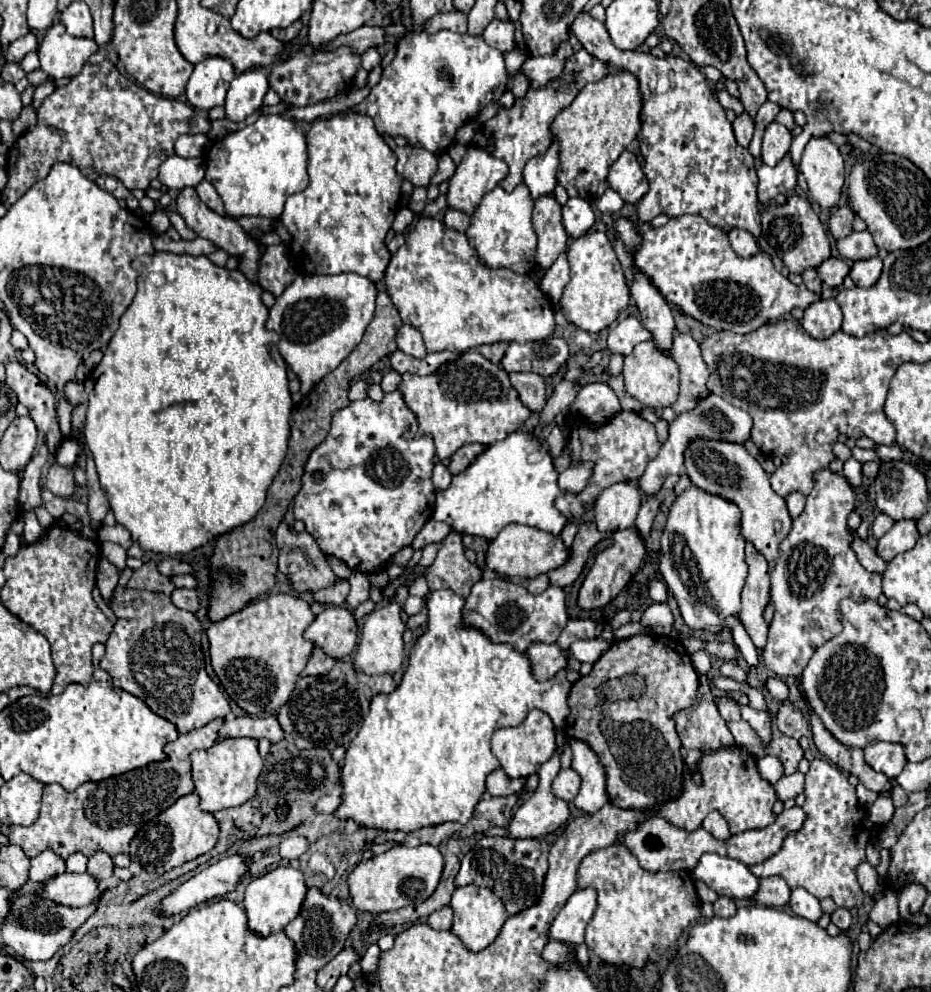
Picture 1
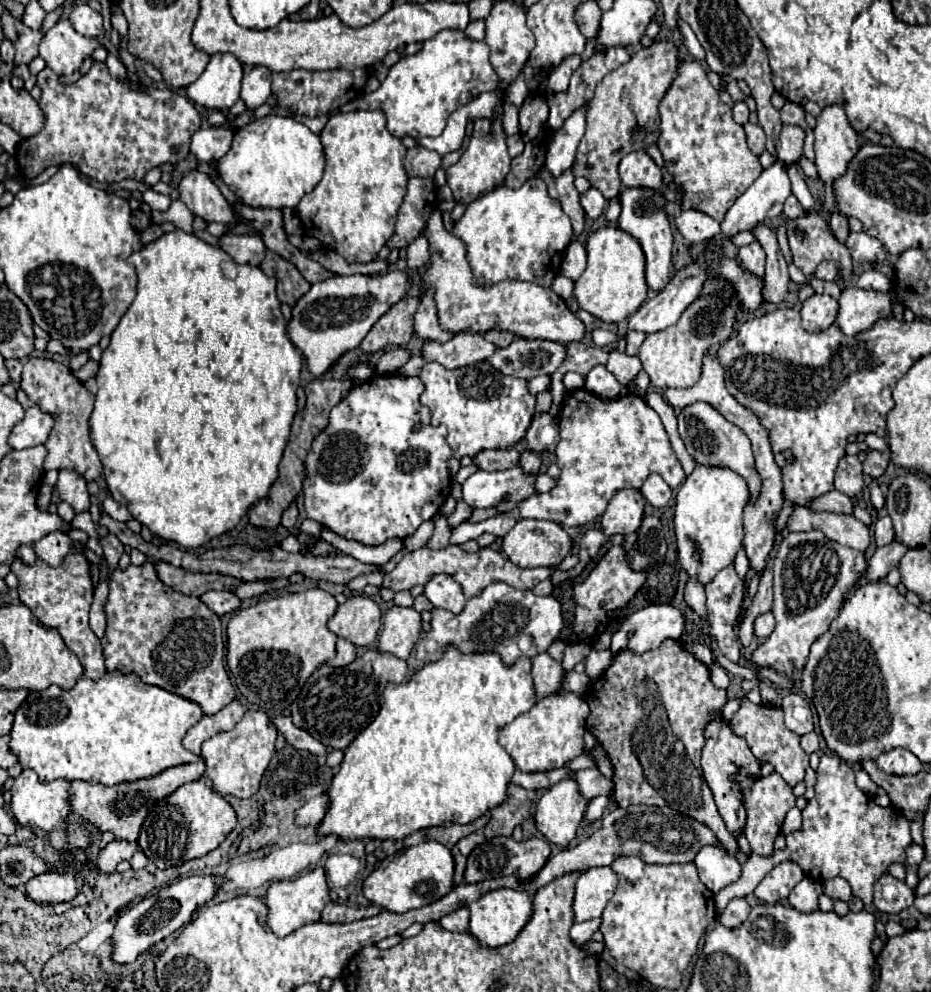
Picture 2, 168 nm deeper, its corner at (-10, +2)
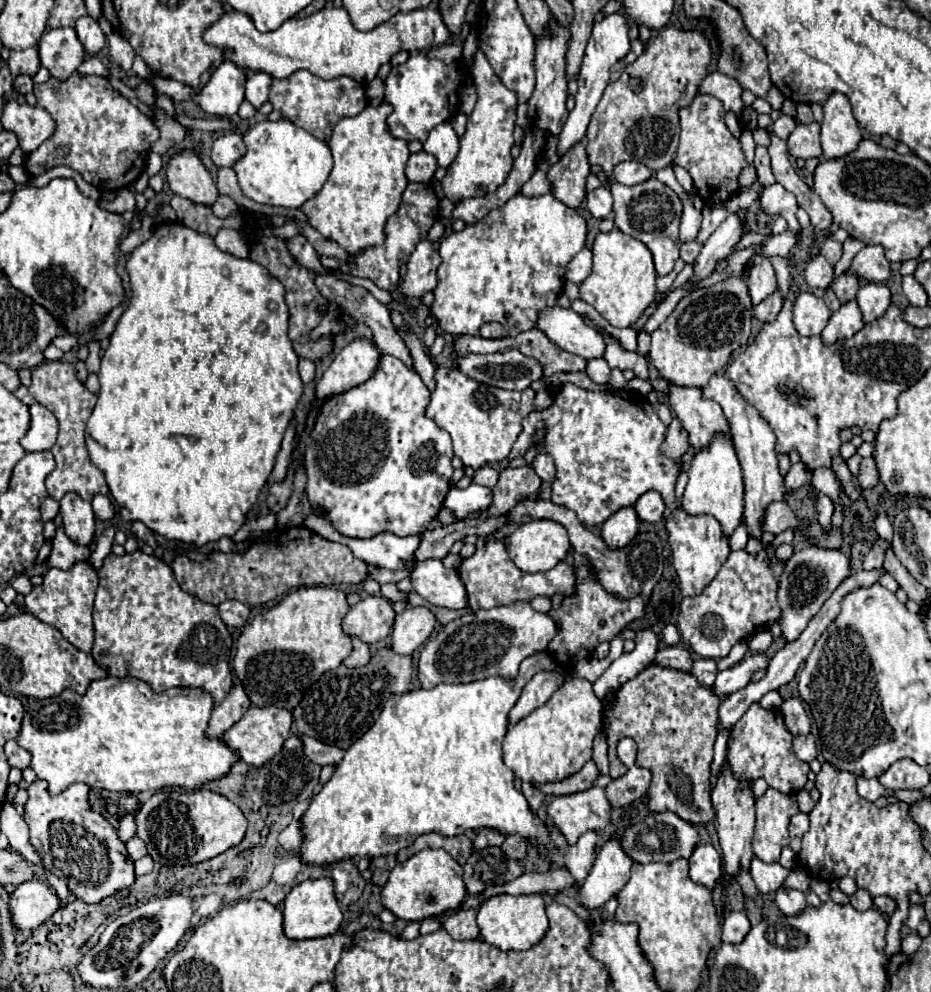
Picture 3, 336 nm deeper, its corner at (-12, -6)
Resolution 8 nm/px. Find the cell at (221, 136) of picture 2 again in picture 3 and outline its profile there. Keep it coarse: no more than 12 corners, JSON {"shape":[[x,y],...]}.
{"shape":[[242,134],[214,140],[210,158],[216,166],[232,166],[244,154]]}

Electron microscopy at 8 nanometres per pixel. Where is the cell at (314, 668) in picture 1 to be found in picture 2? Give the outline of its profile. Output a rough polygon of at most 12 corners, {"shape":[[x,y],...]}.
{"shape":[[338,638],[338,654],[330,666],[346,666],[356,660],[356,646]]}

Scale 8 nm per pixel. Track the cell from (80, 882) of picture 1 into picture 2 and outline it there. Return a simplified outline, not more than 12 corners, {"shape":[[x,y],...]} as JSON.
{"shape":[[44,872],[26,882],[36,904],[70,902],[72,874]]}

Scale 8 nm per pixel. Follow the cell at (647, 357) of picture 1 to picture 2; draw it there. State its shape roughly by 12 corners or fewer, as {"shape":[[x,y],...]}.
{"shape":[[698,296],[648,334],[640,360],[658,390],[688,388],[728,340],[738,300]]}

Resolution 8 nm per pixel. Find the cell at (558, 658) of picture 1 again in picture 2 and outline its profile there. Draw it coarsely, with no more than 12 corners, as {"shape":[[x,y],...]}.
{"shape":[[546,652],[532,658],[536,698],[562,686],[562,666]]}

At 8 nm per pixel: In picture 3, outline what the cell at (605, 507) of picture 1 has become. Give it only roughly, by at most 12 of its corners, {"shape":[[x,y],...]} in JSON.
{"shape":[[620,508],[602,524],[602,540],[624,548],[638,534],[638,514]]}

